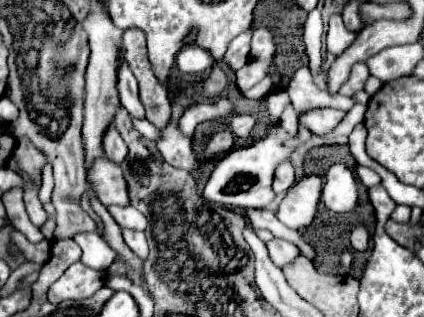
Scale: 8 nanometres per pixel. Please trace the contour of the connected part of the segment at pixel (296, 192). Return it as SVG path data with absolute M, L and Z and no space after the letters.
M299 180L291 190L287 190L283 202L279 204L277 218L293 230L305 228L313 222L317 204L321 198L321 180Z

